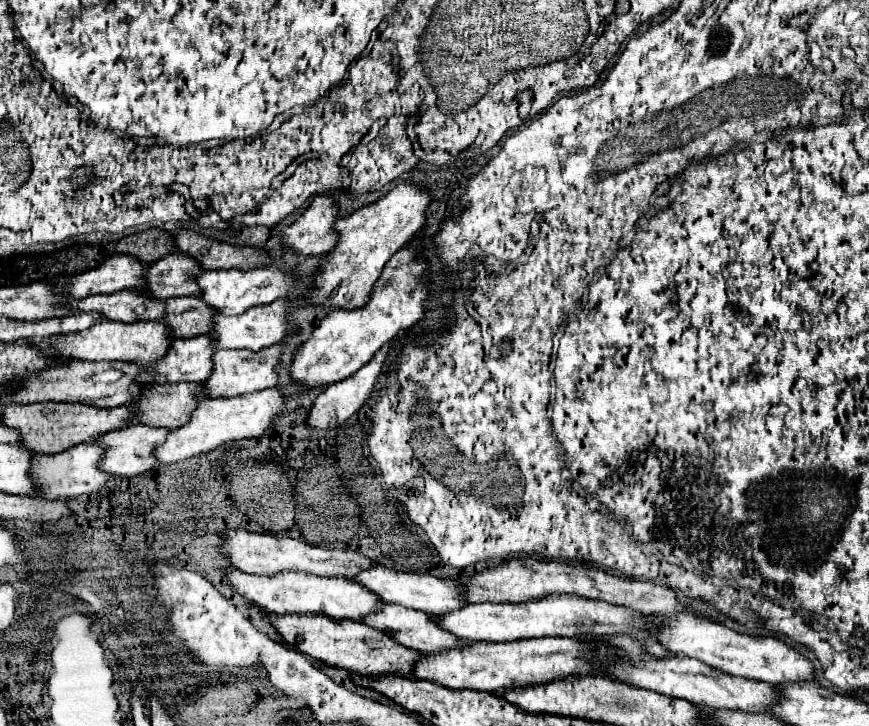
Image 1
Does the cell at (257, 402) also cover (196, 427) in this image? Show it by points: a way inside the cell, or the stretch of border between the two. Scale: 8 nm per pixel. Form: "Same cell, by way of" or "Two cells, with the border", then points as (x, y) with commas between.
Same cell, by way of (226, 410)

